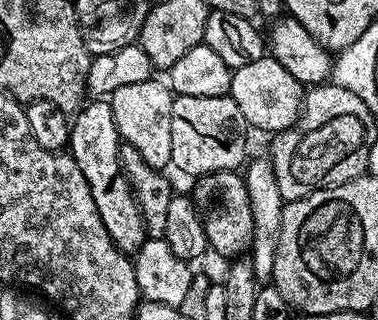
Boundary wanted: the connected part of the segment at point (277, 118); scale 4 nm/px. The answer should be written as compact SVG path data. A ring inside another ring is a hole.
M266 56L259 60L251 60L251 64L243 64L243 68L233 71L231 88L228 97L239 104L239 112L243 112L246 123L257 130L270 130L276 136L281 131L291 128L297 123L303 105L303 87L279 60Z

